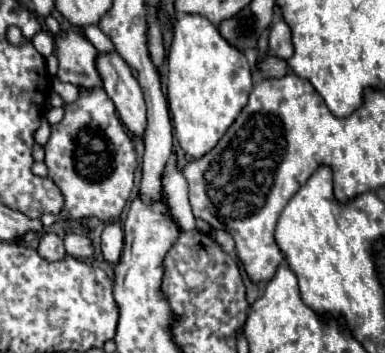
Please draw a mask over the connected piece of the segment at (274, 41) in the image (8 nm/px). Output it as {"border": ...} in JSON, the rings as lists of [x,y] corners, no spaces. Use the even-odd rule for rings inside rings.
{"border":[[[276,20],[270,26],[270,40],[268,40],[268,54],[280,60],[288,60],[294,54],[294,46],[290,40],[290,28],[284,20]]]}

